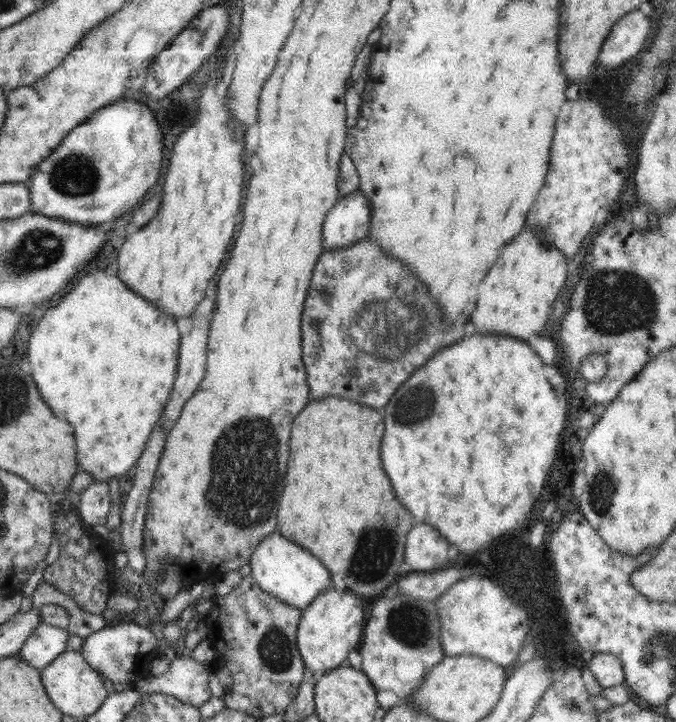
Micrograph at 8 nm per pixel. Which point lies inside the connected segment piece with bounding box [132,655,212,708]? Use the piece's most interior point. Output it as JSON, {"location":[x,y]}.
{"location":[186,680]}

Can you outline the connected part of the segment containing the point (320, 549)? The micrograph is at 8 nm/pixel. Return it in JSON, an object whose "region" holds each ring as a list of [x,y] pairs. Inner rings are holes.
{"region":[[[324,397],[310,401],[296,415],[293,424],[288,464],[290,476],[286,476],[284,494],[280,498],[277,530],[290,541],[308,549],[326,565],[330,575],[342,576],[346,580],[346,590],[364,598],[388,593],[397,582],[398,570],[405,570],[406,538],[414,526],[414,516],[396,500],[392,482],[382,468],[380,442],[385,428],[382,414],[350,399]]]}

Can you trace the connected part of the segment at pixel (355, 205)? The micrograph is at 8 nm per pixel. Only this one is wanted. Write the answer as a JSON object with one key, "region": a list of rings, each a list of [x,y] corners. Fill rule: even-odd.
{"region":[[[357,190],[340,197],[322,224],[322,251],[353,245],[370,230],[371,203]]]}

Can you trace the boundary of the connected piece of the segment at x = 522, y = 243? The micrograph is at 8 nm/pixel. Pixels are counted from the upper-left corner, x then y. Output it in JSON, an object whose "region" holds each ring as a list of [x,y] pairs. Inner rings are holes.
{"region":[[[528,228],[528,230],[522,230],[522,234],[514,236],[504,246],[498,259],[494,261],[492,269],[480,284],[479,292],[482,292],[482,296],[478,296],[476,310],[472,311],[470,316],[471,331],[482,334],[498,333],[500,335],[510,335],[524,340],[540,334],[542,328],[546,326],[548,316],[551,314],[552,304],[554,304],[560,288],[564,286],[568,278],[567,269],[566,255],[558,247],[546,244],[542,233],[538,229],[532,230]]]}

